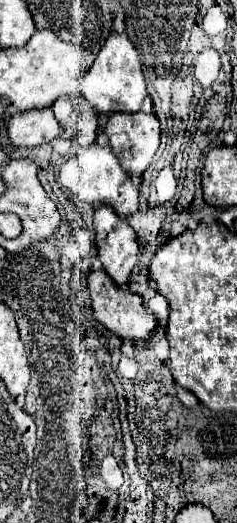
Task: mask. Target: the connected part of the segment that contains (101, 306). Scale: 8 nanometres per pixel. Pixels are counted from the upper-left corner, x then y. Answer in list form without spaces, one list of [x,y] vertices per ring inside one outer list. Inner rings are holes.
[[[92,271],[88,275],[88,291],[92,299],[94,319],[116,337],[128,339],[128,341],[142,341],[156,329],[156,319],[154,315],[148,315],[148,311],[144,309],[142,297],[138,293],[132,293],[128,287],[114,285],[104,271]]]

